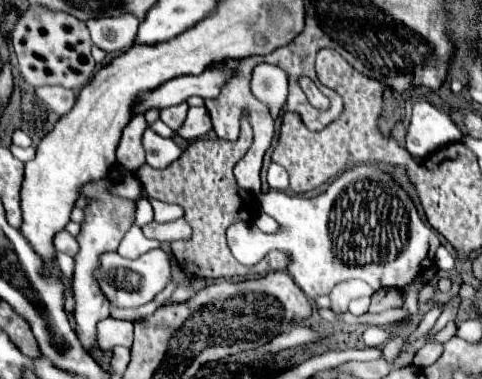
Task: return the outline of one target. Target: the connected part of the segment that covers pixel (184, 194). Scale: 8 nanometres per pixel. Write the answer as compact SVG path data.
M247 116L241 120L241 136L233 142L223 142L219 138L199 138L191 142L179 160L169 164L163 170L155 170L143 164L137 170L137 178L141 180L147 196L155 200L163 200L169 204L179 204L185 208L185 220L193 228L193 238L187 242L173 242L171 250L181 264L181 268L189 276L203 276L203 278L243 278L249 274L267 274L269 270L285 270L287 256L281 252L273 254L271 268L245 268L241 266L233 254L229 254L229 246L225 240L225 230L239 220L239 210L244 208L244 203L239 198L239 188L233 176L233 166L239 162L249 144L253 142L251 124Z

